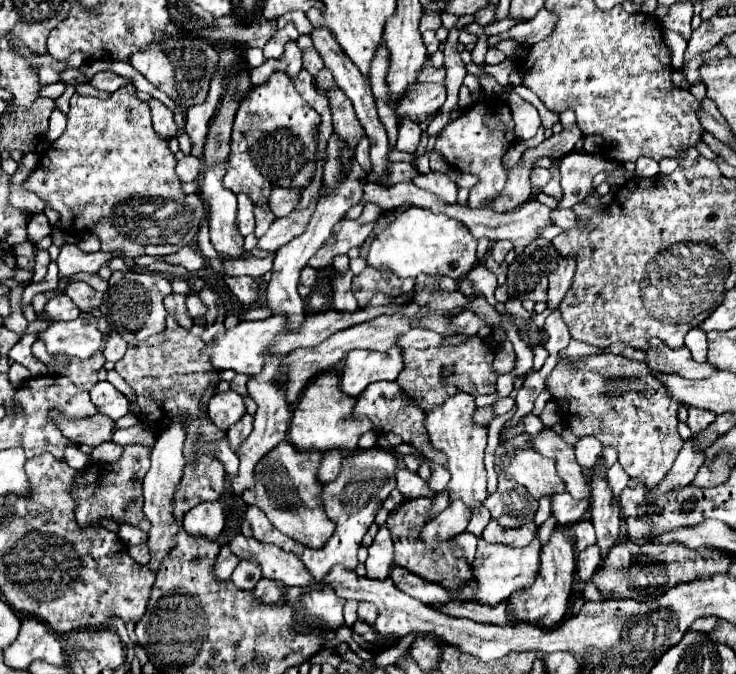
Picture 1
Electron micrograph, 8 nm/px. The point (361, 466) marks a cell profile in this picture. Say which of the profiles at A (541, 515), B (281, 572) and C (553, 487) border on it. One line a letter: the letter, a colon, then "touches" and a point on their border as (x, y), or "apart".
A: apart
B: touches (289, 552)
C: apart

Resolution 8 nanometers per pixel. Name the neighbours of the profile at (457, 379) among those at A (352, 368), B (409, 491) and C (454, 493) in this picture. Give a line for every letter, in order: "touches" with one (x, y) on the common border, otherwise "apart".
A: touches (402, 365)
B: apart
C: touches (449, 397)

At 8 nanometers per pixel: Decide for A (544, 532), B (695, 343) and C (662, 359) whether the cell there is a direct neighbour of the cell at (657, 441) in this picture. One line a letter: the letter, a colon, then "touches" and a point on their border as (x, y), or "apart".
A: apart
B: apart
C: touches (649, 366)

